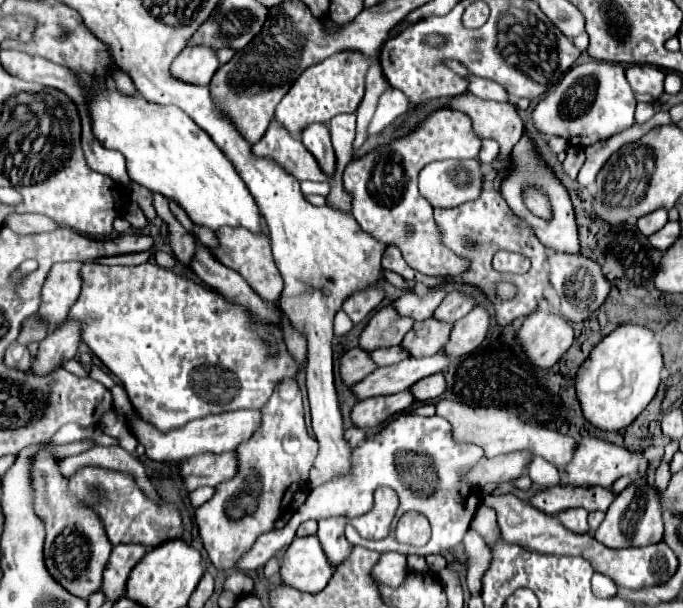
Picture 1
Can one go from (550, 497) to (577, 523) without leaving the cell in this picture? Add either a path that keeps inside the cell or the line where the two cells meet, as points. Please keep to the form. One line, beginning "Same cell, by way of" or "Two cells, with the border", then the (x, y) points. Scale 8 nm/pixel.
Two cells, with the border (557, 517), (561, 512), (570, 509), (584, 508), (588, 512)

